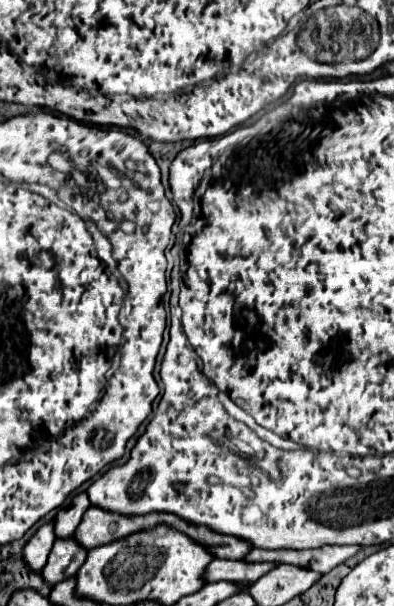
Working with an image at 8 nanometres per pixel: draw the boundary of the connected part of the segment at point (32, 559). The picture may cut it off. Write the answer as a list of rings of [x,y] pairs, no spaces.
[[[47,522],[43,524],[35,536],[25,544],[25,550],[23,550],[23,556],[27,560],[27,564],[31,564],[31,568],[35,570],[43,570],[43,566],[47,564],[47,558],[49,558],[49,552],[53,548],[53,542],[55,542],[55,522]]]

